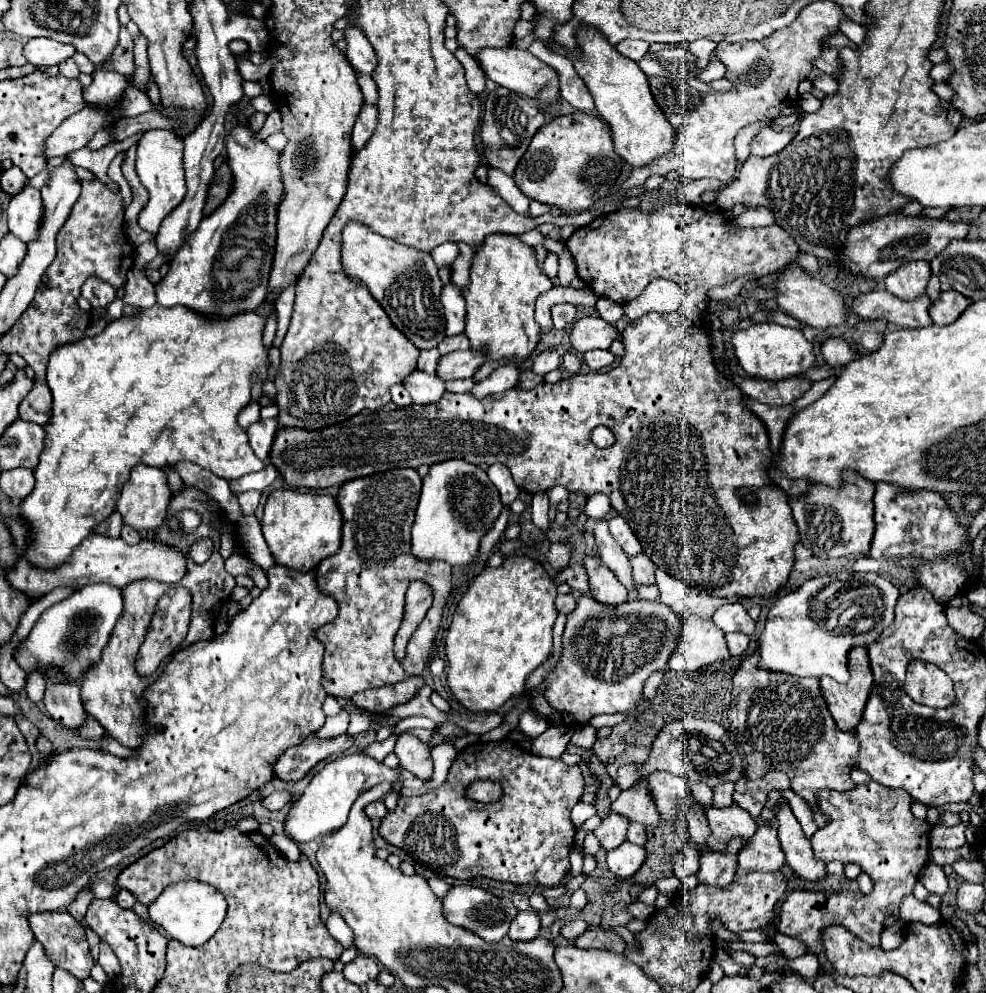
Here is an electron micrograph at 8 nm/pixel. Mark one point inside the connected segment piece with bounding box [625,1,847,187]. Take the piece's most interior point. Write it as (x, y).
(769, 71)

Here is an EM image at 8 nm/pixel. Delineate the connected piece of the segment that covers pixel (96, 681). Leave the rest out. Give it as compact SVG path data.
M135 581L123 587L123 599L125 599L123 619L119 619L119 623L115 625L111 643L107 645L107 651L103 651L103 659L99 661L99 667L87 671L87 679L83 679L81 683L81 699L85 711L103 725L109 737L131 749L137 749L147 733L147 719L145 719L147 705L141 701L141 695L151 685L151 677L137 675L135 659L141 643L145 641L157 599L165 591L169 591L169 585L155 581Z

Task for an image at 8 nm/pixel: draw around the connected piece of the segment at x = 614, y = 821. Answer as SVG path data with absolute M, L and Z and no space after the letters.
M609 813L603 819L603 823L595 829L595 837L599 839L599 843L605 851L613 851L615 847L619 847L625 841L627 825L629 825L629 821L625 821L623 817Z

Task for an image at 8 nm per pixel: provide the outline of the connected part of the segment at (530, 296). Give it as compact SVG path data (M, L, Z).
M493 233L487 235L485 241L479 247L473 247L475 255L471 259L471 275L469 285L465 287L463 295L467 299L467 325L465 335L471 341L471 347L485 347L487 359L499 361L499 359L527 359L529 353L539 345L539 323L535 321L535 299L539 293L553 287L551 279L541 273L537 265L535 249L525 245L517 235L507 233Z

